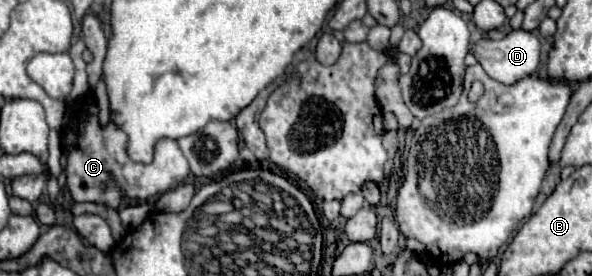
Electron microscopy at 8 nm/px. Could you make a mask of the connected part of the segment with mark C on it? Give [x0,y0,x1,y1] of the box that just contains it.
[61,95,189,209]

